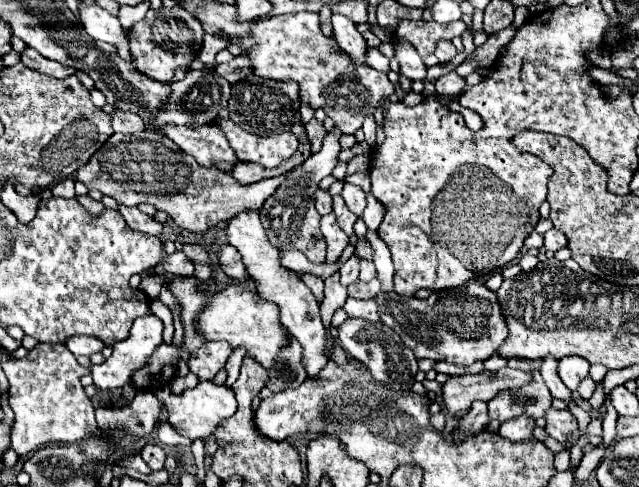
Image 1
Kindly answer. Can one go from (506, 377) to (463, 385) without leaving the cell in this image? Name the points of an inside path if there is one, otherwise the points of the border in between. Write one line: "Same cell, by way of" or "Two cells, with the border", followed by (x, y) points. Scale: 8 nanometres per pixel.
Same cell, by way of (466, 389)

